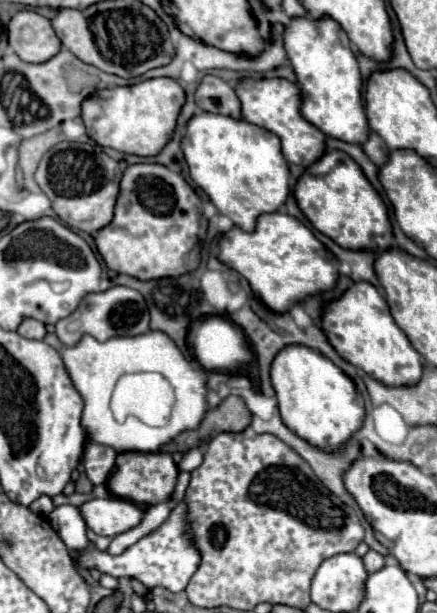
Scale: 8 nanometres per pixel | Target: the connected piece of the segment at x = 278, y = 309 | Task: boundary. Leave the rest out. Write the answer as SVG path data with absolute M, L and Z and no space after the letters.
M288 213L260 215L254 233L246 233L240 227L234 227L234 231L226 233L218 245L220 245L218 259L226 263L230 269L238 271L242 277L246 277L254 295L260 297L264 305L274 313L288 313L296 303L304 301L308 295L318 295L334 289L338 281L336 255L324 243L320 243L306 225L302 225L296 217L290 217Z

